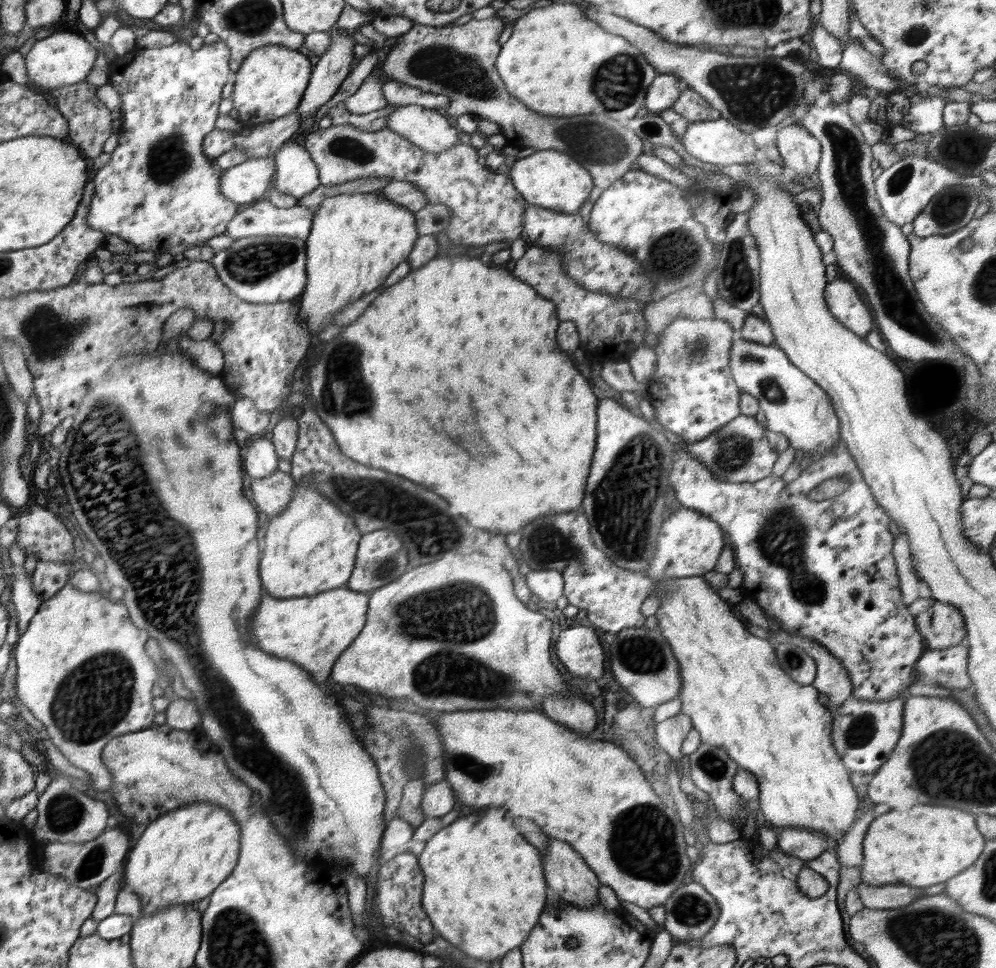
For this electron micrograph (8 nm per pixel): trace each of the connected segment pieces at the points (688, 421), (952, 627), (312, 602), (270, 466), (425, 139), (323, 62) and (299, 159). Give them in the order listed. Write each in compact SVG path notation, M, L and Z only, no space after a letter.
M678 316L664 332L660 332L657 336L658 344L652 348L657 356L656 370L647 383L646 392L646 398L654 407L655 424L680 436L686 442L698 442L698 440L704 440L706 436L711 436L716 430L741 414L739 398L742 390L734 382L728 368L732 340L737 337L730 323L715 318L690 320L690 318Z
M936 600L926 611L915 616L915 623L930 650L954 647L966 636L964 617L947 602Z
M347 586L338 587L314 596L297 597L296 599L277 599L268 593L261 596L260 604L252 612L247 624L250 642L264 652L270 652L278 658L295 662L307 670L316 684L326 682L331 676L332 667L344 649L361 633L367 619L369 593L356 592Z
M262 436L251 438L244 453L244 470L253 479L264 478L278 469L280 458L275 447L270 440L265 440Z
M416 104L400 105L398 110L393 110L387 116L385 128L396 134L401 134L406 140L420 147L422 151L429 153L442 152L456 143L464 141L460 129L452 126L450 121L440 115L437 110L426 109Z
M337 24L330 28L328 32L331 36L329 49L320 57L313 69L312 77L309 80L308 86L303 94L303 99L296 111L302 121L312 120L320 108L338 92L339 86L351 72L350 63L355 58L358 58L358 56L353 53L353 48L356 45L354 39L345 34L341 28L337 28Z
M290 141L282 144L272 156L276 165L278 192L302 198L310 194L319 183L319 170L308 150Z

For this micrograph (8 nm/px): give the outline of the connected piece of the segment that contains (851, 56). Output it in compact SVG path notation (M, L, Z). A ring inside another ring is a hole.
M846 35L845 37L838 38L842 44L842 58L839 67L842 71L848 73L853 78L858 78L868 87L869 92L882 94L889 94L898 88L898 78L893 75L886 74L887 69L881 63L880 59L874 54L868 52L860 43L855 43L852 37Z

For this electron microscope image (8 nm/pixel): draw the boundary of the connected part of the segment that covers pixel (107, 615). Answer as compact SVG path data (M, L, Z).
M66 584L62 587L52 598L45 600L41 603L40 616L36 616L36 620L32 620L32 628L27 628L19 637L14 647L14 660L16 660L17 666L17 679L16 684L13 686L14 694L16 697L13 700L18 700L28 708L28 712L31 711L32 716L36 720L40 720L46 727L46 732L50 736L50 742L58 748L58 752L66 757L66 760L84 770L90 775L93 788L98 791L108 791L112 784L112 780L115 778L111 775L110 769L103 764L102 752L103 748L107 746L116 737L127 735L131 732L142 731L154 724L154 716L157 712L154 712L155 708L152 708L152 696L150 690L153 690L154 680L156 680L156 667L155 662L149 658L146 649L144 648L146 640L148 640L148 634L144 630L136 628L130 620L128 620L128 610L124 604L114 604L108 600L108 595L101 591L96 592L84 592L77 589L72 584Z

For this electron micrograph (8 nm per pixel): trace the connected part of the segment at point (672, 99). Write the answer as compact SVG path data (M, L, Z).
M658 74L646 93L645 108L657 113L671 109L680 96L682 86L683 81L675 74Z

